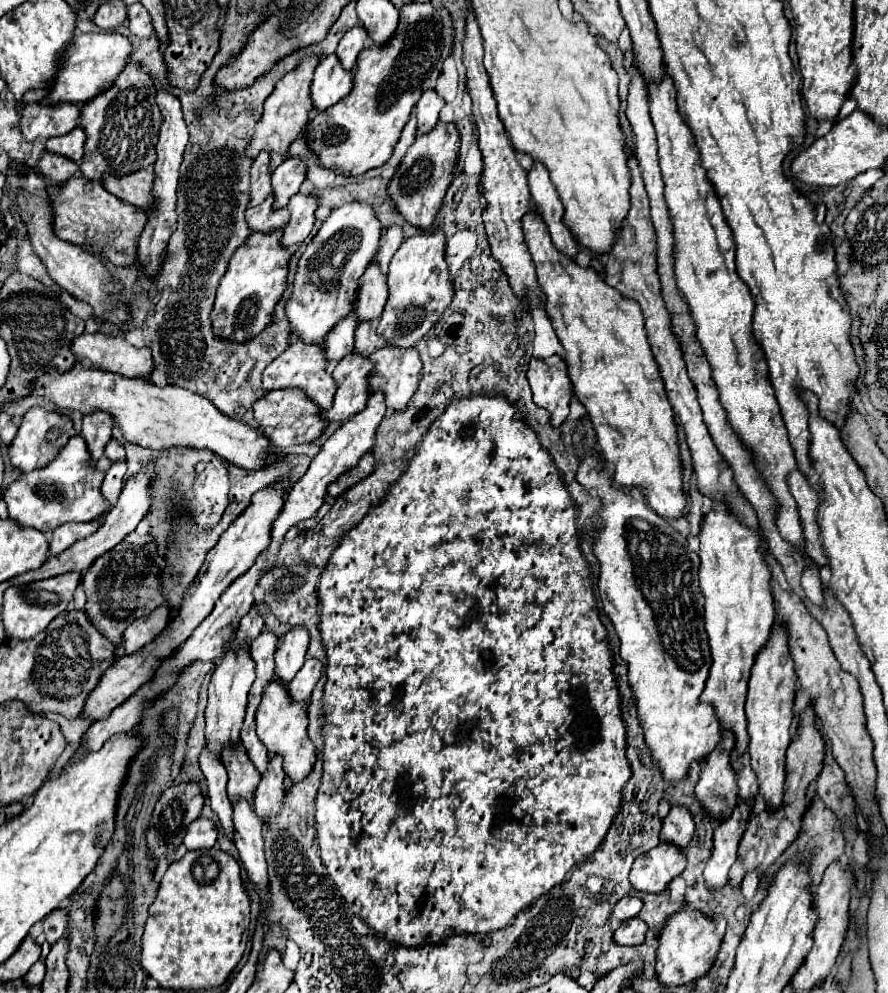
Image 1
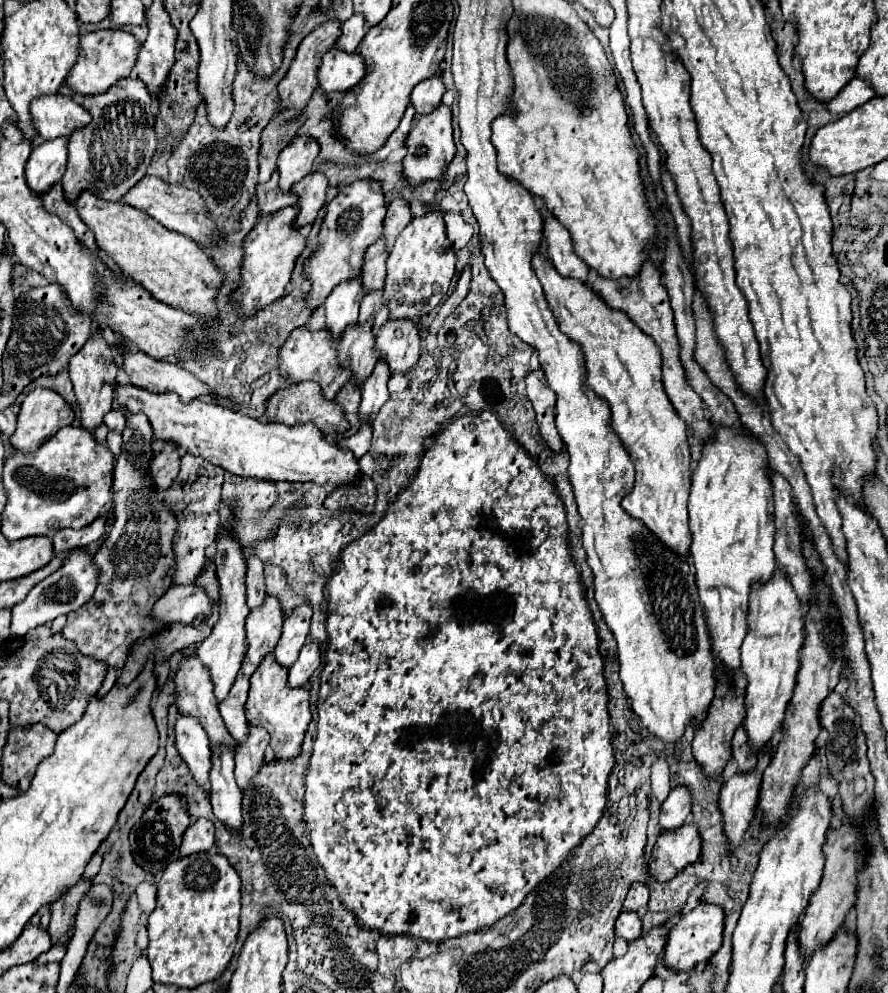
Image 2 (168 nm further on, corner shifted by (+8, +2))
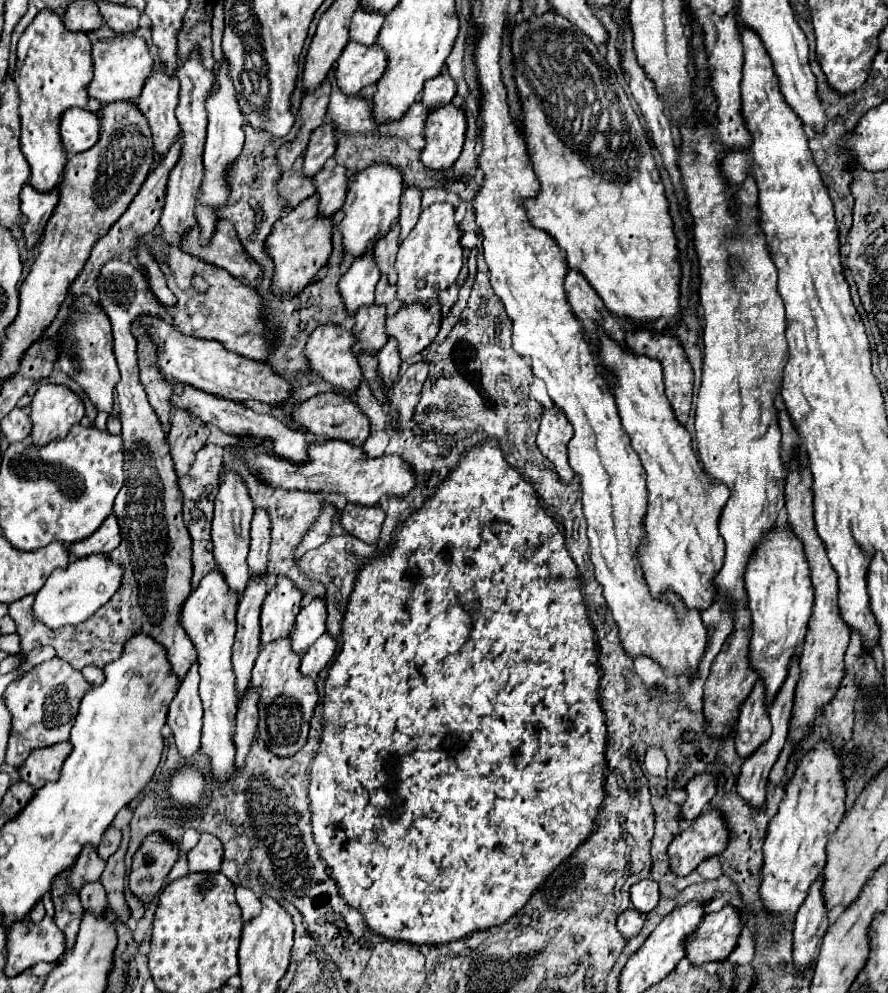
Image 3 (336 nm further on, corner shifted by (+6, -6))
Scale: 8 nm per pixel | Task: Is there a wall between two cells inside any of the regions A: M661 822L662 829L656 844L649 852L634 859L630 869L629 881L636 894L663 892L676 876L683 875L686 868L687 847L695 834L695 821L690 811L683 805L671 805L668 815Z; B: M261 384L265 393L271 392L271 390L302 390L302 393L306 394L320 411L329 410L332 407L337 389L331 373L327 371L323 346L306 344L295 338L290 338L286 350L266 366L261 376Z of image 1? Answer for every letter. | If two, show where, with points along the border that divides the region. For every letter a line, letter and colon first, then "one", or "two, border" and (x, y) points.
A: two, border (657, 842), (671, 843), (685, 852)
B: one

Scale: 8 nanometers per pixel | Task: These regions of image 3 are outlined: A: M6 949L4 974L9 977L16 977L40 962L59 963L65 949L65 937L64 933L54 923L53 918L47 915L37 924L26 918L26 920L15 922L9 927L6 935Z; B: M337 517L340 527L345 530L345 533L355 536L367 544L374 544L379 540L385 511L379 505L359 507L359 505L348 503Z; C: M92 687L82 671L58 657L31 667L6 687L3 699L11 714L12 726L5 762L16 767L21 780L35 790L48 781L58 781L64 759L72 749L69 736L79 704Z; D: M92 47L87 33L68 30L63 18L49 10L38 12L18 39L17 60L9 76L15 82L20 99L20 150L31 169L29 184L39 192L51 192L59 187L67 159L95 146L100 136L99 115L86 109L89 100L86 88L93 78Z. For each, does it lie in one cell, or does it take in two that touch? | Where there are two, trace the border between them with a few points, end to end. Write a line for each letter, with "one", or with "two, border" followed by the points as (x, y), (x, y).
A: one
B: one
C: two, border (68, 741), (64, 740), (56, 742), (51, 746), (37, 747), (16, 767)
D: two, border (85, 107), (68, 107), (60, 116), (58, 133), (61, 148), (68, 157)

